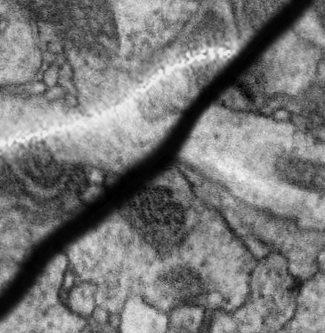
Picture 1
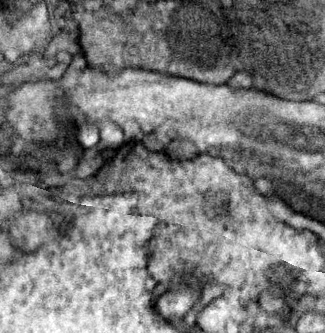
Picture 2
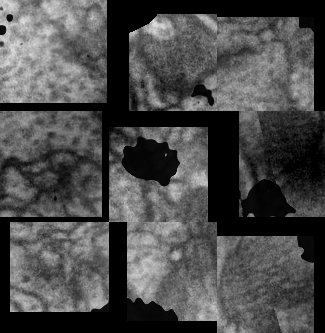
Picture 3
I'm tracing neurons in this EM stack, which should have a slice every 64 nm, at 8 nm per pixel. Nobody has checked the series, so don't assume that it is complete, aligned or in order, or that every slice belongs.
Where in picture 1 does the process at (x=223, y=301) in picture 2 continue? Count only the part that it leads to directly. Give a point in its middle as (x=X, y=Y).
(x=140, y=325)

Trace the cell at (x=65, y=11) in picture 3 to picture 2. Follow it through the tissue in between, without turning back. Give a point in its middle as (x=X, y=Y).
(x=30, y=230)

